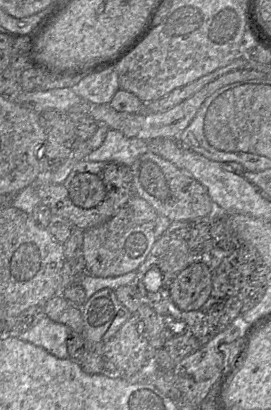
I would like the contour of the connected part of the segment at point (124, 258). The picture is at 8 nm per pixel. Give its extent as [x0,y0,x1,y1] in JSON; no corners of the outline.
[82,196,158,277]

